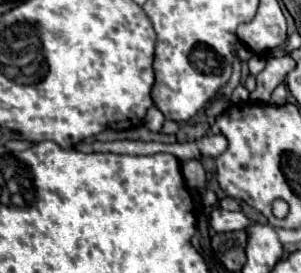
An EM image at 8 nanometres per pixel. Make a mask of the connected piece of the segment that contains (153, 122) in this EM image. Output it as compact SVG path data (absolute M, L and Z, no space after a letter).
M152 107L152 109L148 111L146 119L144 119L144 125L146 125L150 131L154 131L154 133L160 133L160 129L162 129L162 123L164 123L164 115L160 115L160 111L158 111L156 107Z

